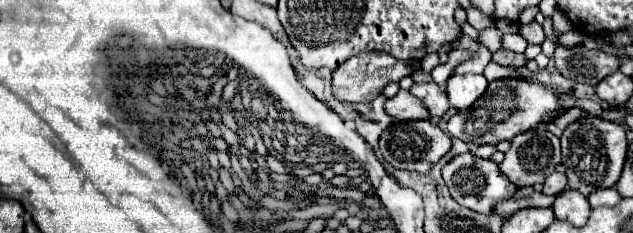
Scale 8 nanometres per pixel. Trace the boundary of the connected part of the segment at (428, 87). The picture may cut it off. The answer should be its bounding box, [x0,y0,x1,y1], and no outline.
[411,81,449,119]

